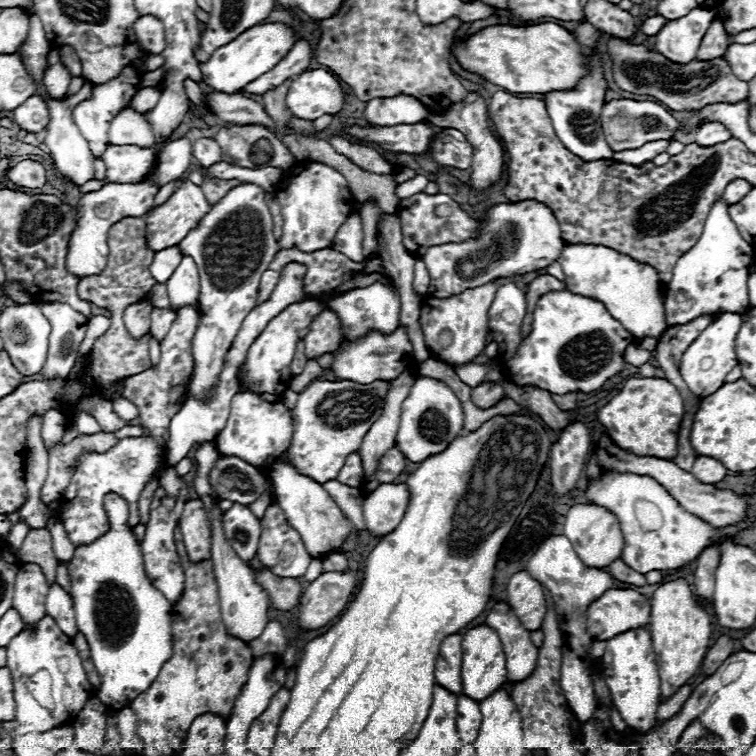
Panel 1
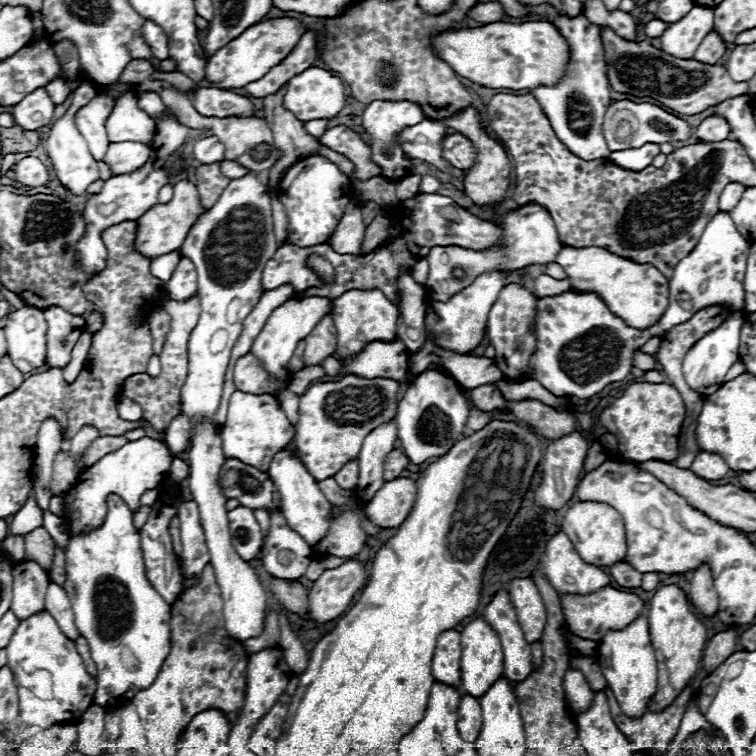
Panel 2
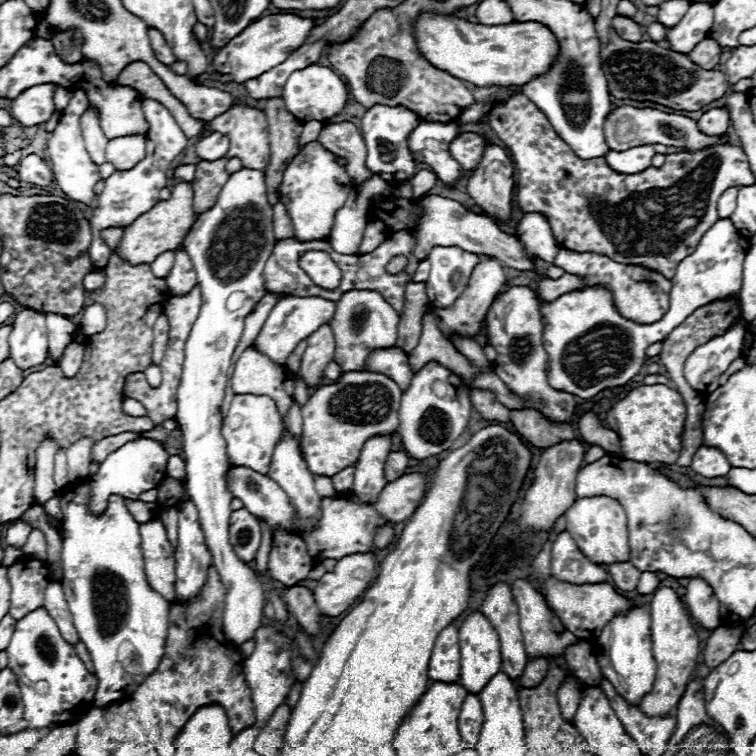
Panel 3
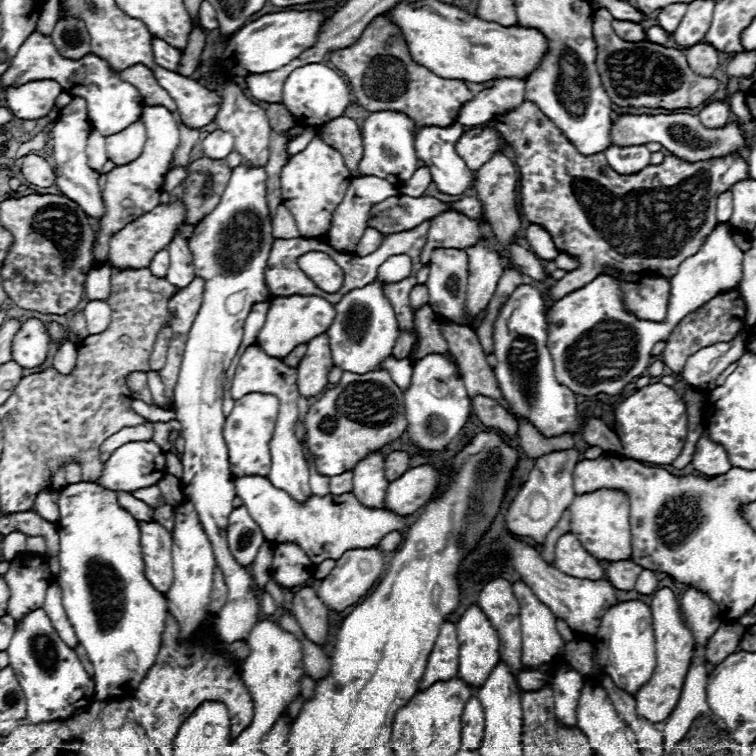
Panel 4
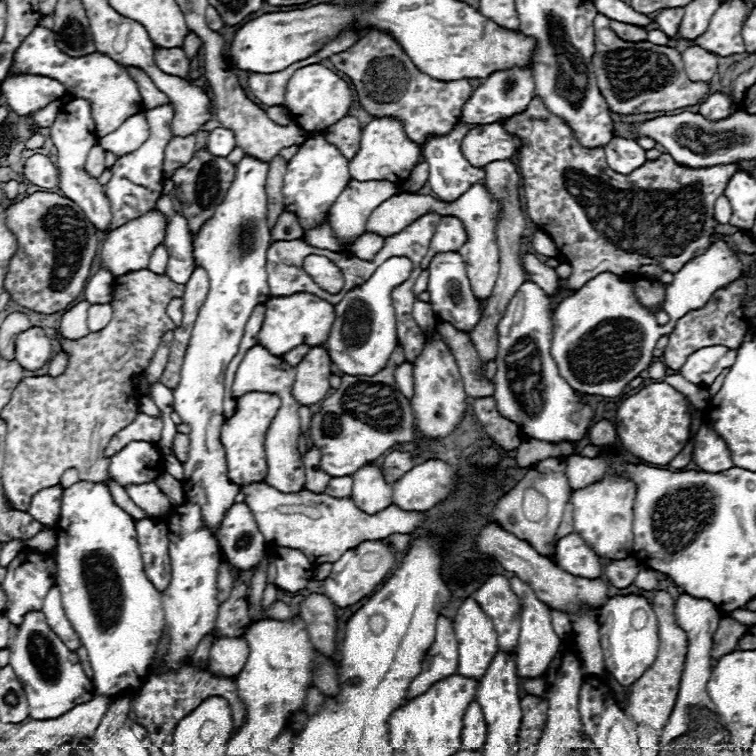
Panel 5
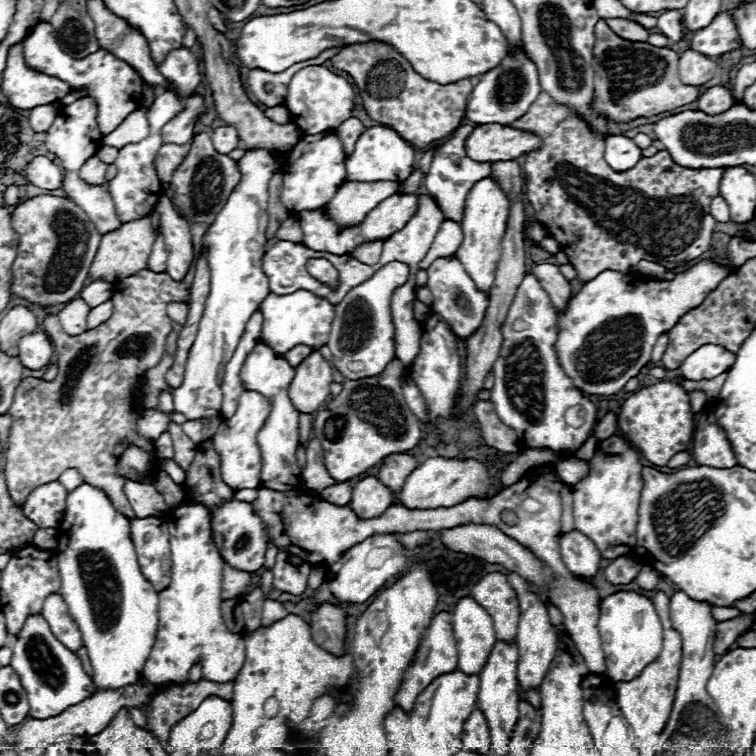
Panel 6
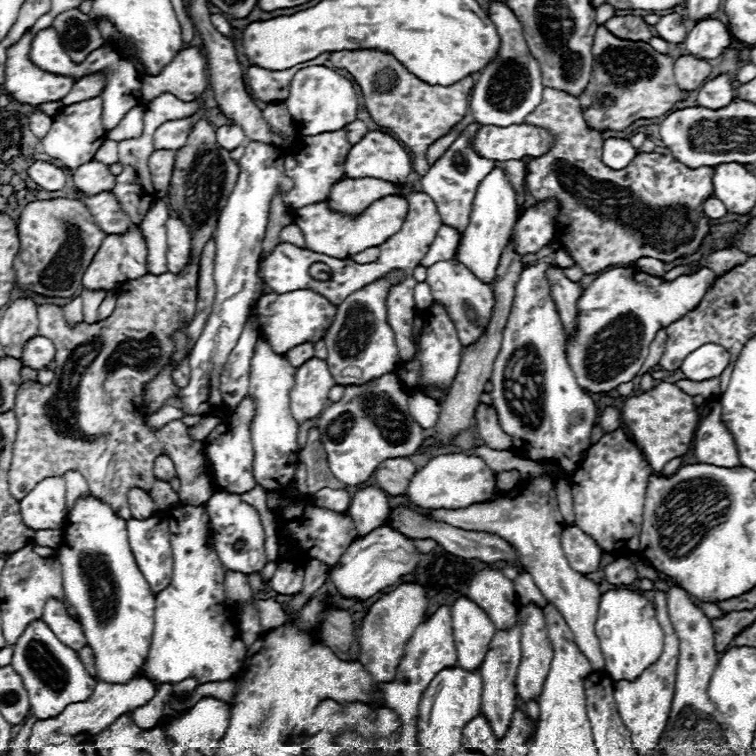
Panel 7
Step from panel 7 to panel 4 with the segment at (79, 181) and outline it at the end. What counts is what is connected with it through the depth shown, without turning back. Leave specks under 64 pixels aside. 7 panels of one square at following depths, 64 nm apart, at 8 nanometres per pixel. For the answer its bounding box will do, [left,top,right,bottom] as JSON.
[86,126,106,172]

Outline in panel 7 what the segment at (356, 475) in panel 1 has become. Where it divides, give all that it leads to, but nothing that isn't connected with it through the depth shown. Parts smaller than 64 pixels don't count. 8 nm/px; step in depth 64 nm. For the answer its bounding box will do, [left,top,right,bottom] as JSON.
[312,488,350,512]

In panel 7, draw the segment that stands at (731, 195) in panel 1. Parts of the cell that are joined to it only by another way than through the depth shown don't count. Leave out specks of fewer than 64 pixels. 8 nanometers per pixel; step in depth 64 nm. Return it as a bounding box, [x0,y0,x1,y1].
[704,198,726,220]

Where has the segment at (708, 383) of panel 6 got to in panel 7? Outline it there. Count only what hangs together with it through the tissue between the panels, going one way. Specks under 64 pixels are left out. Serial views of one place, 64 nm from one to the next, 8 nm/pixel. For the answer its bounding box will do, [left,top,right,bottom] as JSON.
[676,378,720,399]

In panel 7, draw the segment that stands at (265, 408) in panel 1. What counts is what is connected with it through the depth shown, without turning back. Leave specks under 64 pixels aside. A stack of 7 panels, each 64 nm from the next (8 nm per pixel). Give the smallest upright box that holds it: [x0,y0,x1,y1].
[204,396,256,494]

